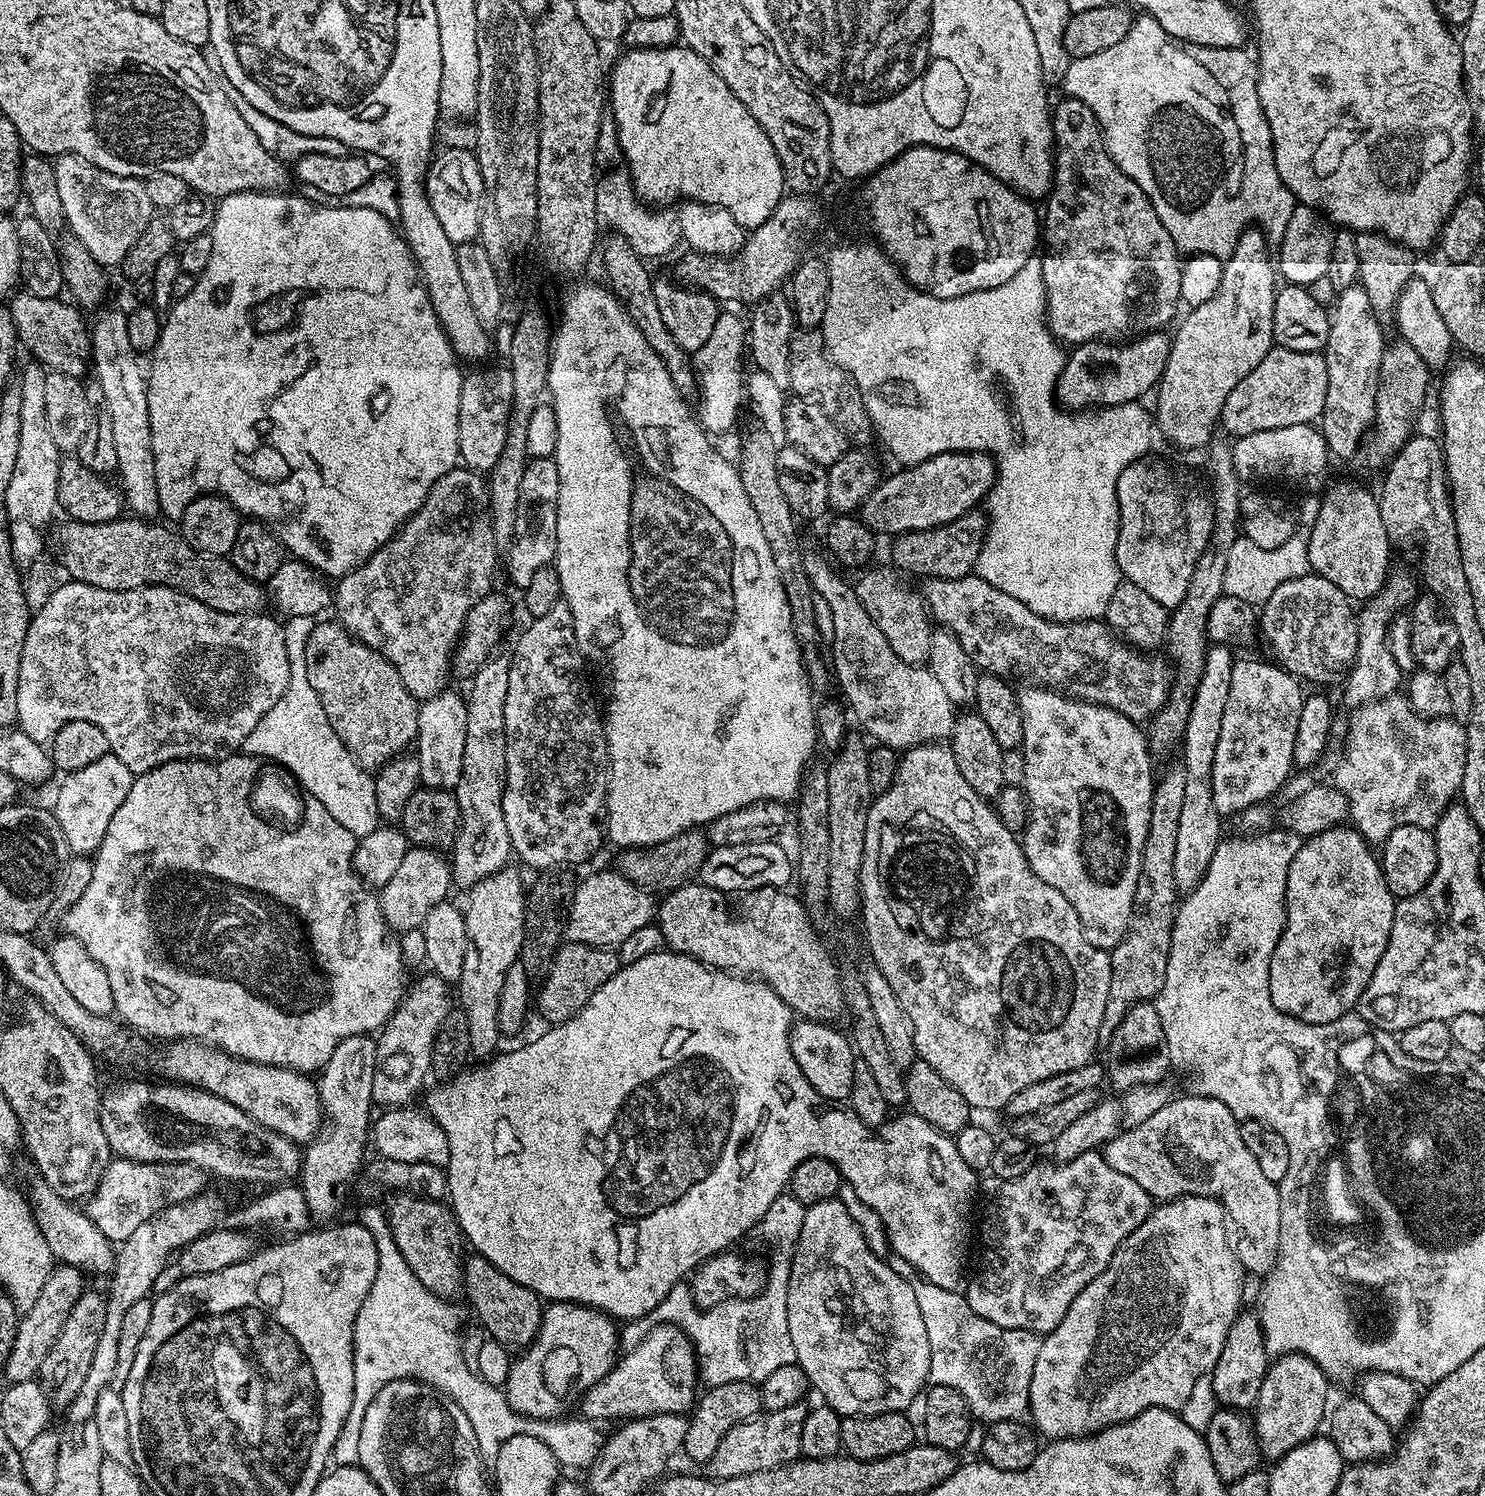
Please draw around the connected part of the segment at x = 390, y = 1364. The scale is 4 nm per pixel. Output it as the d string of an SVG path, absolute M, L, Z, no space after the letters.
M364 1208L358 1216L359 1223L374 1234L374 1246L378 1246L378 1274L374 1278L374 1286L370 1286L370 1294L366 1294L366 1302L362 1302L362 1310L358 1310L354 1322L354 1398L350 1406L350 1414L340 1431L340 1437L332 1447L331 1463L336 1466L346 1464L359 1465L358 1438L362 1430L362 1418L366 1418L366 1406L374 1402L374 1394L382 1390L395 1380L419 1380L421 1384L428 1384L436 1389L441 1396L447 1396L466 1414L470 1426L474 1430L474 1438L478 1438L480 1459L485 1465L495 1465L498 1450L502 1450L516 1436L516 1411L508 1404L508 1397L504 1394L503 1387L486 1382L477 1376L474 1369L463 1360L463 1346L461 1344L462 1325L460 1326L460 1312L452 1305L451 1299L434 1294L414 1278L414 1270L406 1266L406 1258L398 1250L388 1225L385 1209Z

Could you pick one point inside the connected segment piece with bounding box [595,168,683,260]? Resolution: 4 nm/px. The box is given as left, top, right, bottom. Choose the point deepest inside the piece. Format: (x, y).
(653, 233)

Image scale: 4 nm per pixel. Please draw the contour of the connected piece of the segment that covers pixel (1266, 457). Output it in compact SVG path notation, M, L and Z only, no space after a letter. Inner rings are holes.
M1312 424L1282 426L1278 430L1258 430L1258 434L1239 437L1231 445L1231 450L1234 470L1241 481L1277 480L1288 488L1301 488L1304 492L1317 492L1317 494L1323 493L1329 483L1328 443L1319 427Z

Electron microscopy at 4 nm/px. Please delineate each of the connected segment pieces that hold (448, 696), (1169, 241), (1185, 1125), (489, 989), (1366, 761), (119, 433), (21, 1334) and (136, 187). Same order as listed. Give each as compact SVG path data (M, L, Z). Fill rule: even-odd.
M445 690L420 704L414 755L420 763L420 783L429 790L452 790L462 774L462 754L466 750L466 700L453 690Z
M1064 98L1060 105L1051 109L1052 113L1052 142L1054 145L1054 163L1052 165L1052 191L1046 197L1044 212L1042 208L1042 280L1046 286L1046 319L1048 328L1057 341L1064 346L1088 344L1092 340L1101 342L1120 342L1125 338L1139 338L1150 332L1167 329L1177 319L1176 311L1182 308L1180 291L1182 290L1181 253L1176 247L1174 238L1170 238L1170 230L1162 226L1162 218L1154 210L1150 198L1142 194L1142 186L1129 178L1122 169L1110 158L1108 147L1104 144L1104 136L1100 132L1100 123L1094 114L1082 102Z
M1177 1095L1169 1099L1158 1114L1150 1114L1146 1122L1129 1127L1121 1131L1120 1135L1103 1145L1104 1161L1118 1174L1126 1174L1126 1178L1134 1178L1142 1190L1151 1196L1153 1201L1177 1200L1180 1196L1209 1196L1212 1200L1219 1200L1224 1205L1227 1219L1231 1227L1240 1231L1240 1237L1235 1237L1234 1251L1240 1259L1240 1265L1245 1273L1261 1272L1267 1274L1276 1265L1278 1258L1279 1240L1279 1190L1277 1184L1270 1182L1266 1174L1255 1160L1254 1154L1242 1142L1240 1133L1241 1121L1237 1120L1222 1102L1209 1096Z
M512 866L495 872L490 878L482 878L473 888L467 889L468 908L463 909L466 922L466 958L462 961L462 974L458 981L460 1002L458 1008L464 1012L469 1027L469 1050L476 1058L488 1058L497 1051L496 1043L502 1040L498 1026L498 998L502 994L502 982L506 982L506 970L518 963L523 942L523 920L526 884L520 881Z
M1397 694L1387 696L1385 700L1376 700L1357 711L1356 716L1348 724L1348 741L1344 744L1344 753L1340 756L1340 761L1336 764L1336 780L1334 787L1342 790L1342 794L1348 799L1348 817L1351 827L1355 828L1369 845L1383 845L1384 840L1390 834L1390 830L1398 830L1398 826L1422 826L1432 830L1440 821L1440 816L1457 799L1460 787L1462 786L1462 770L1464 769L1464 755L1466 754L1466 734L1465 725L1457 723L1451 718L1424 719L1409 707L1407 695Z
M105 307L99 313L100 317L90 328L92 338L91 363L96 368L96 380L100 383L100 392L104 395L103 415L110 418L110 427L114 433L114 451L118 454L116 472L118 487L123 495L127 511L136 518L156 518L161 515L158 502L158 478L154 474L154 450L152 449L152 431L150 430L150 410L148 409L148 381L145 373L140 372L137 352L130 346L129 331L127 330L127 315L116 308Z
M53 1267L51 1274L46 1278L46 1286L42 1286L38 1302L34 1302L34 1306L19 1317L14 1350L10 1354L8 1365L2 1369L2 1376L5 1376L9 1385L39 1377L42 1362L46 1362L46 1354L50 1354L74 1302L86 1290L84 1279L85 1273L79 1268Z
M70 155L55 157L54 178L58 182L58 198L62 198L66 228L72 231L69 233L78 243L86 246L86 250L90 250L90 254L99 264L123 265L130 246L134 246L134 242L138 242L142 230L146 230L146 226L154 218L154 209L150 197L146 195L144 180L135 176L110 174L82 158Z

